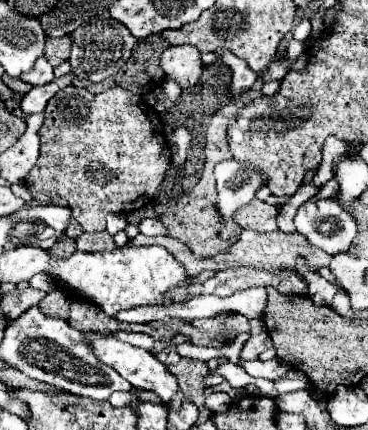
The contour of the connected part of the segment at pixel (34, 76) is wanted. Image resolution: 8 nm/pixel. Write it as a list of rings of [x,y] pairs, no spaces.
[[[40,57],[34,65],[34,69],[30,73],[24,73],[22,75],[22,81],[30,83],[30,85],[46,85],[54,79],[54,71],[52,71],[52,65],[48,63],[46,57]]]

